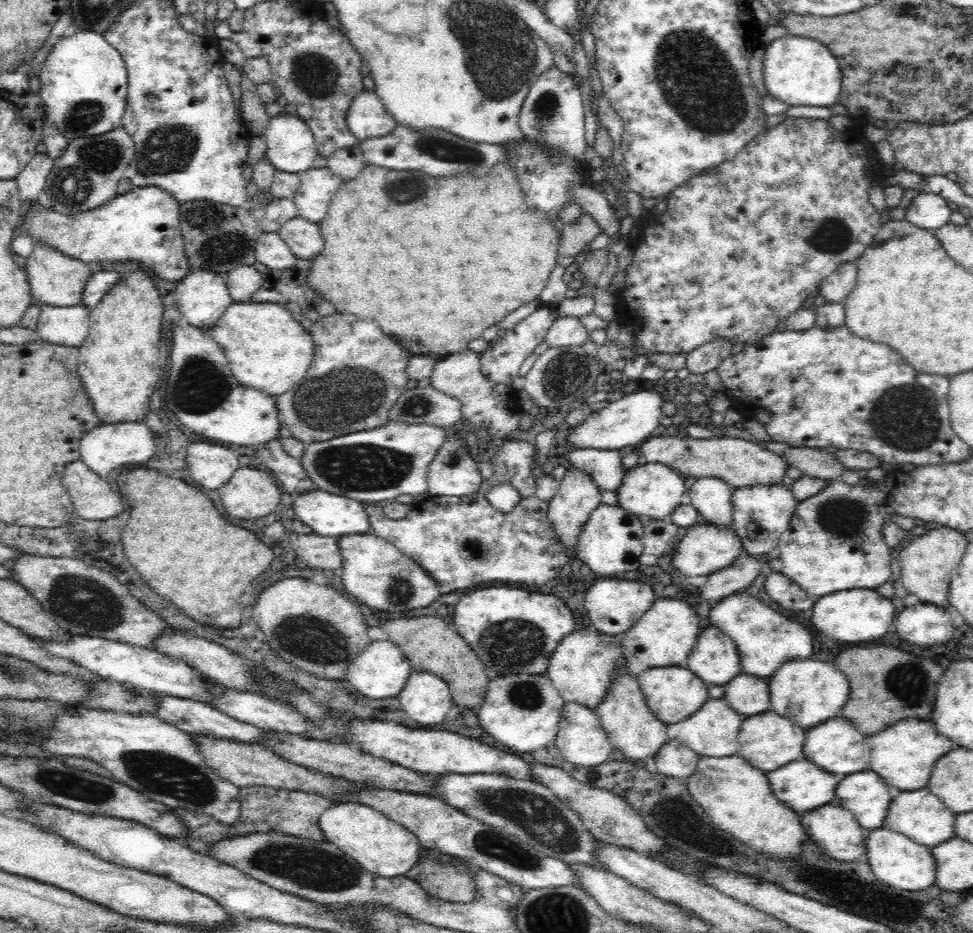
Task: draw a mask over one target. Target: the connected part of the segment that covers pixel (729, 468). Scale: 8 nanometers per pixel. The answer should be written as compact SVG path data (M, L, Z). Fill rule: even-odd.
M668 432L646 439L641 443L641 451L643 462L664 464L682 475L687 483L701 478L718 478L728 483L732 490L780 483L788 465L781 456L753 443L748 436L736 433L700 439Z

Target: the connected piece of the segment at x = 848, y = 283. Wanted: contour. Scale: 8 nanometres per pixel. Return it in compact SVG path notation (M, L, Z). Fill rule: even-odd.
M844 263L830 276L827 276L818 288L819 302L844 304L846 298L854 291L857 268L855 263Z

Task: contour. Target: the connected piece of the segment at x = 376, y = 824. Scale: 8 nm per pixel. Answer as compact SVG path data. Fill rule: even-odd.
M334 803L319 816L325 840L335 844L368 872L382 878L405 875L419 860L420 841L405 826L360 803Z

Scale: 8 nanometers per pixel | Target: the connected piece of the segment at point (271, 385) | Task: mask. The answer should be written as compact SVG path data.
M232 303L209 330L222 346L232 374L240 385L266 391L271 397L284 394L307 373L313 360L314 343L308 333L294 320L290 311L278 303Z

